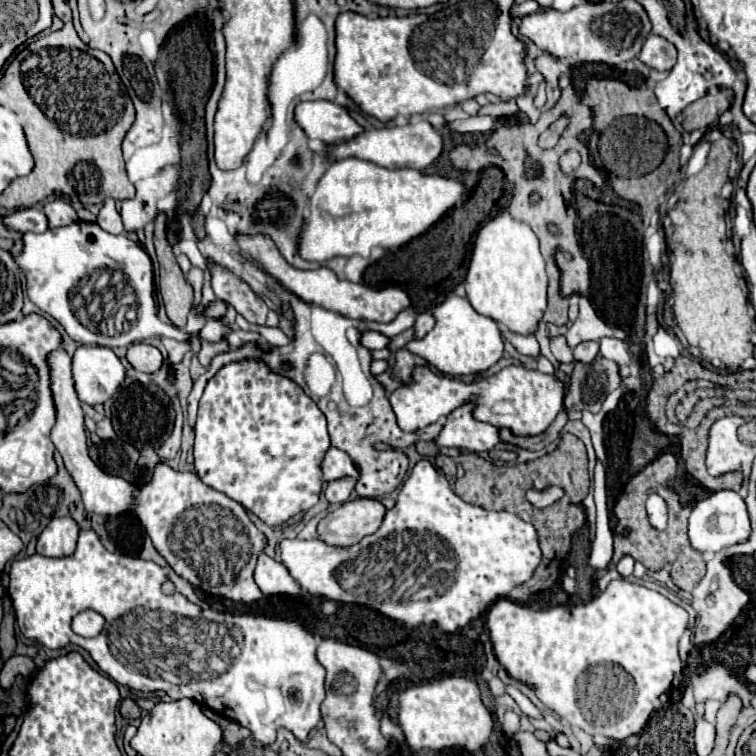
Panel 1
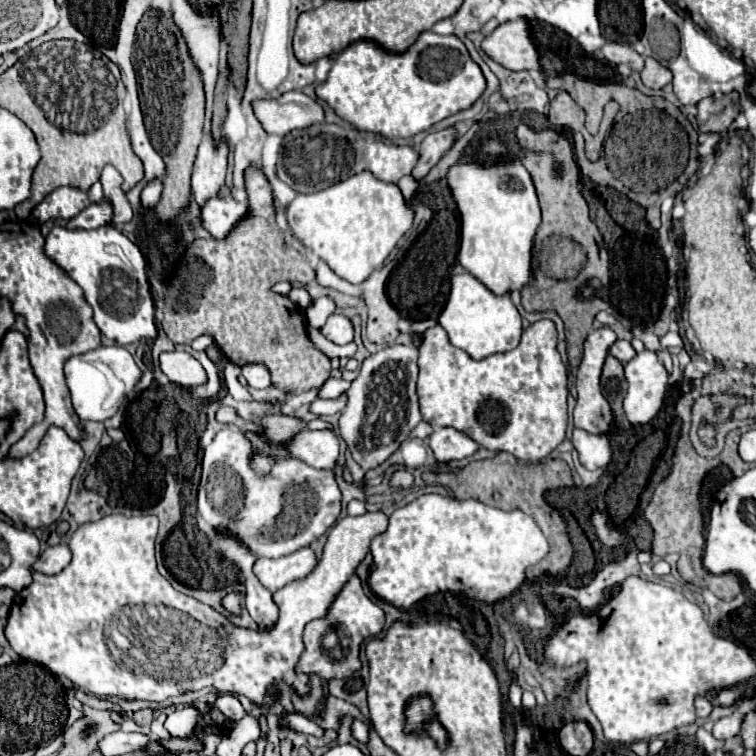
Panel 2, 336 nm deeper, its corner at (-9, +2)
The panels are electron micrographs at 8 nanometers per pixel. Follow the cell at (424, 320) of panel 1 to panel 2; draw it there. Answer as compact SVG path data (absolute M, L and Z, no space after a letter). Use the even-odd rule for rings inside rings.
M386 346L362 362L360 376L348 390L348 404L340 416L340 434L346 440L352 458L362 470L380 466L422 420L416 378L418 378L418 348L412 346Z

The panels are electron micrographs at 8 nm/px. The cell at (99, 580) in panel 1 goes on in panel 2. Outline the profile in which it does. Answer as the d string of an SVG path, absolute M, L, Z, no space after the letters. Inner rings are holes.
M366 512L362 516L340 518L328 532L328 540L318 566L306 578L294 580L288 586L274 592L274 602L280 610L276 624L268 630L264 628L250 630L250 628L234 626L226 616L222 616L212 606L206 606L200 600L174 590L170 582L158 572L156 558L154 558L154 540L158 532L156 516L138 516L138 518L126 518L122 514L104 516L96 522L82 524L72 534L70 538L72 562L62 572L48 576L30 570L34 582L14 596L6 620L6 638L22 658L48 666L56 676L68 678L76 688L94 694L98 698L114 698L114 700L128 698L128 700L160 702L166 700L168 696L178 696L190 690L202 690L210 686L220 692L246 696L254 706L268 710L276 704L280 696L278 690L274 688L276 682L290 686L292 692L298 696L306 696L310 692L310 678L302 672L296 672L296 664L300 660L300 654L304 652L302 630L310 620L328 616L332 602L336 600L344 584L356 574L358 566L366 558L372 538L384 534L386 528L388 528L388 516L384 512ZM126 604L154 604L154 606L174 608L178 610L178 624L170 628L170 620L162 620L162 616L158 616L162 608L126 606Z

